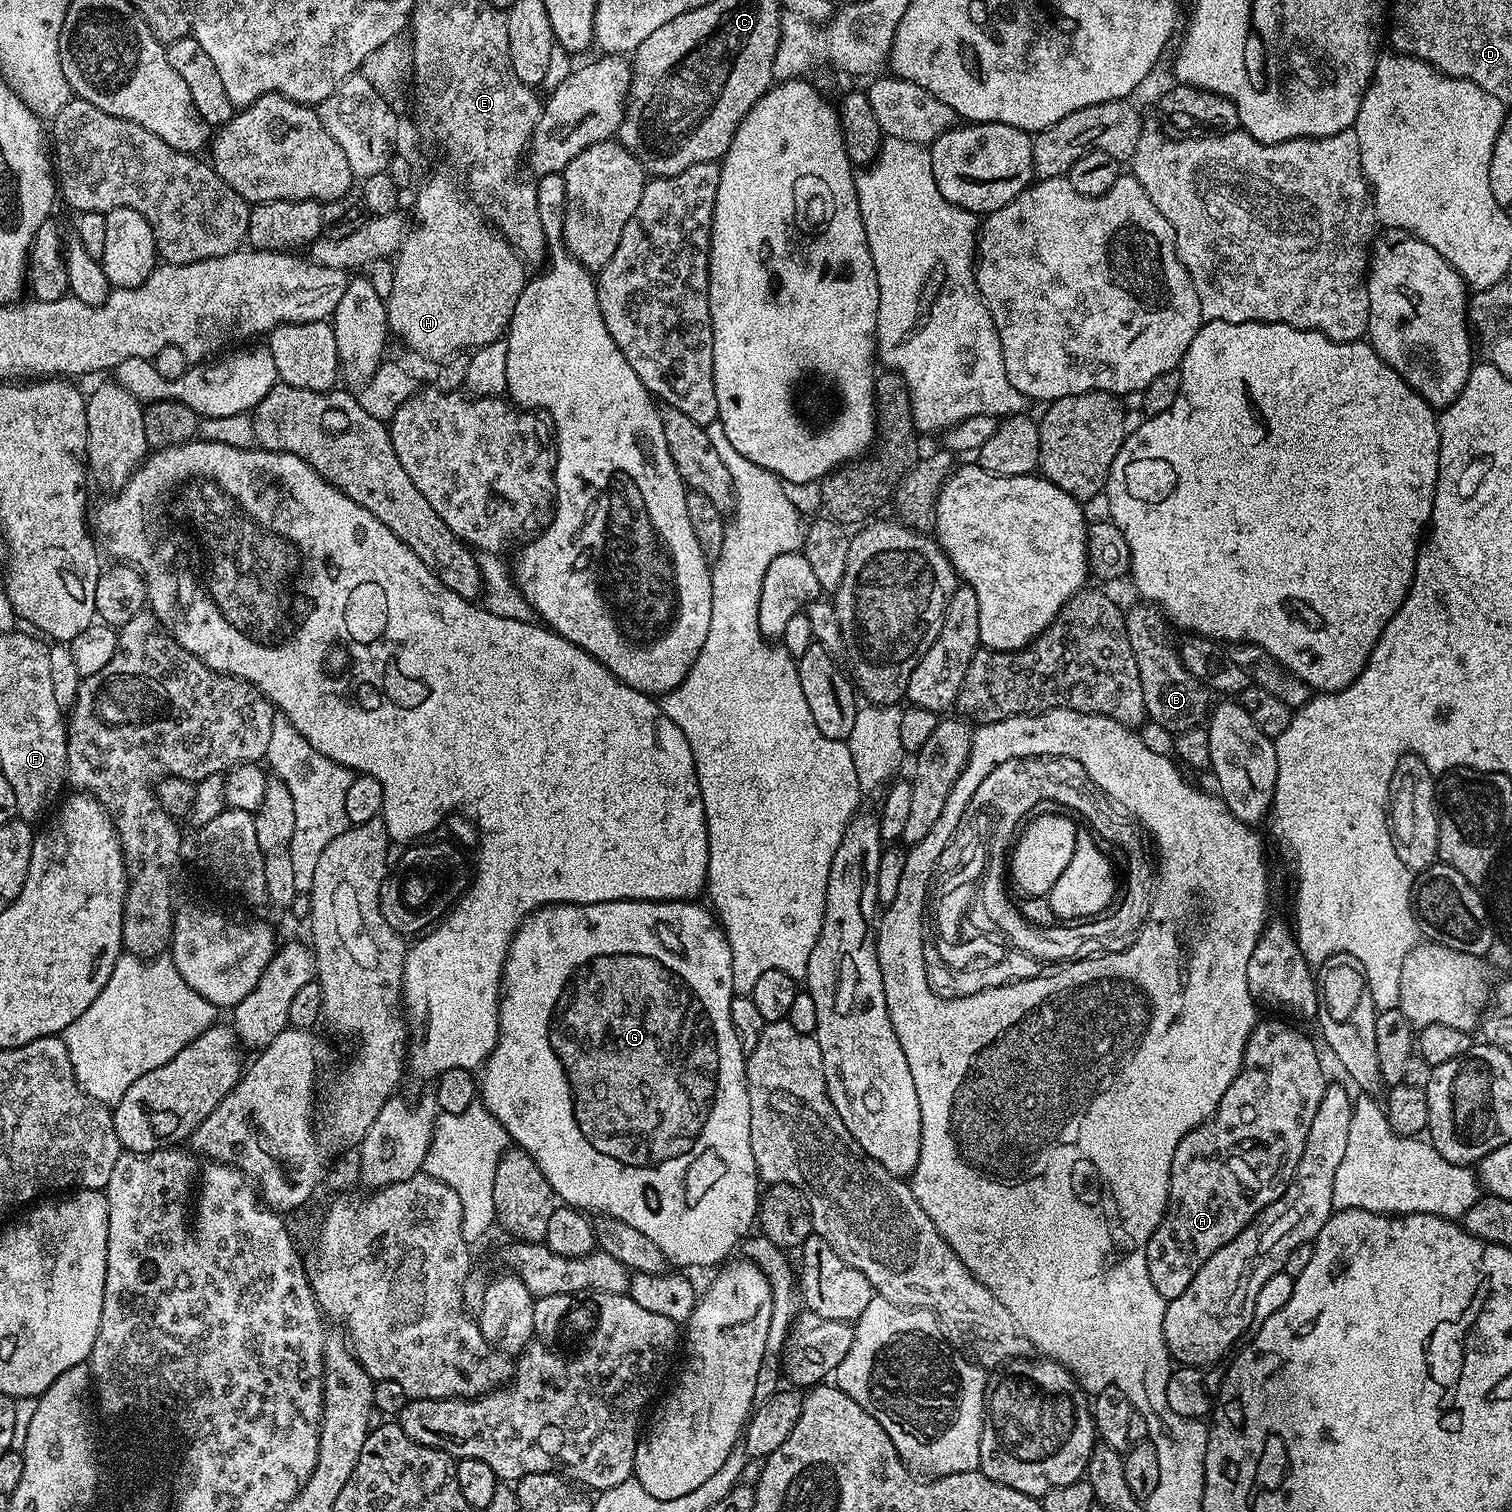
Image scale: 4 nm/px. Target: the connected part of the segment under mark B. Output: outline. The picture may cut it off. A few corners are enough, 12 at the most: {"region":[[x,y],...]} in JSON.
{"region":[[1155,604],[1127,609],[1147,719],[1201,727],[1210,692],[1186,670]]}

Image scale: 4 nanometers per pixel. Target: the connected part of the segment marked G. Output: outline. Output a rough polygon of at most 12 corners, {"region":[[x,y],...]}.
{"region":[[547,904],[478,1096],[567,1207],[758,1220],[719,919]]}

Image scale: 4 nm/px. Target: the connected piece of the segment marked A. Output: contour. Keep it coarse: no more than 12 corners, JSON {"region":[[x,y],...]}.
{"region":[[1261,1019],[1172,1155],[1146,1250],[1178,1298],[1288,1189],[1324,1068]]}

